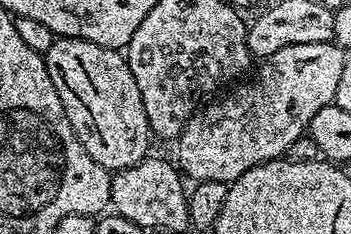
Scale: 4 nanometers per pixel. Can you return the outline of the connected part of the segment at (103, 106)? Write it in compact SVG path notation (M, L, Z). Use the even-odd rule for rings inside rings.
M56 37L43 58L74 135L102 168L115 171L134 167L149 156L146 107L123 52L86 39Z

